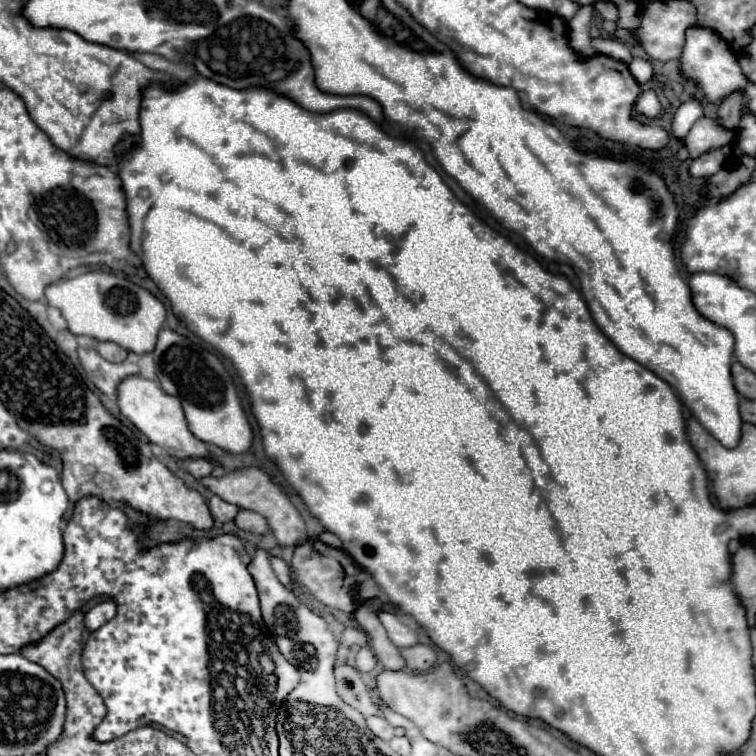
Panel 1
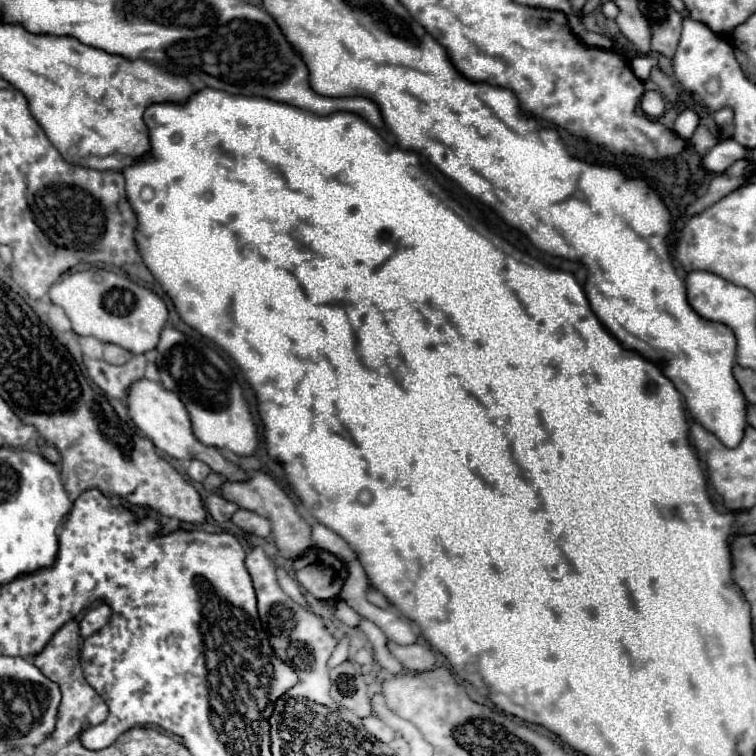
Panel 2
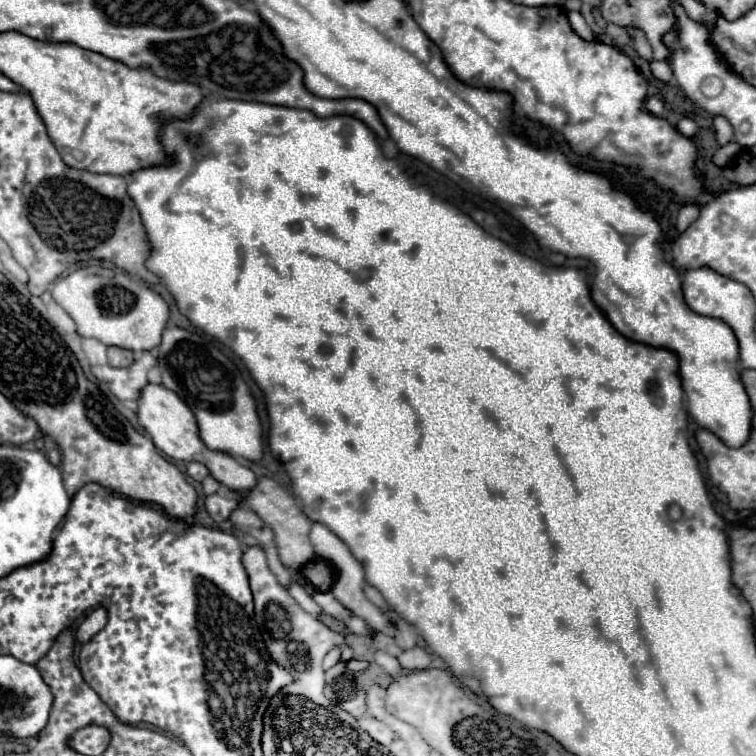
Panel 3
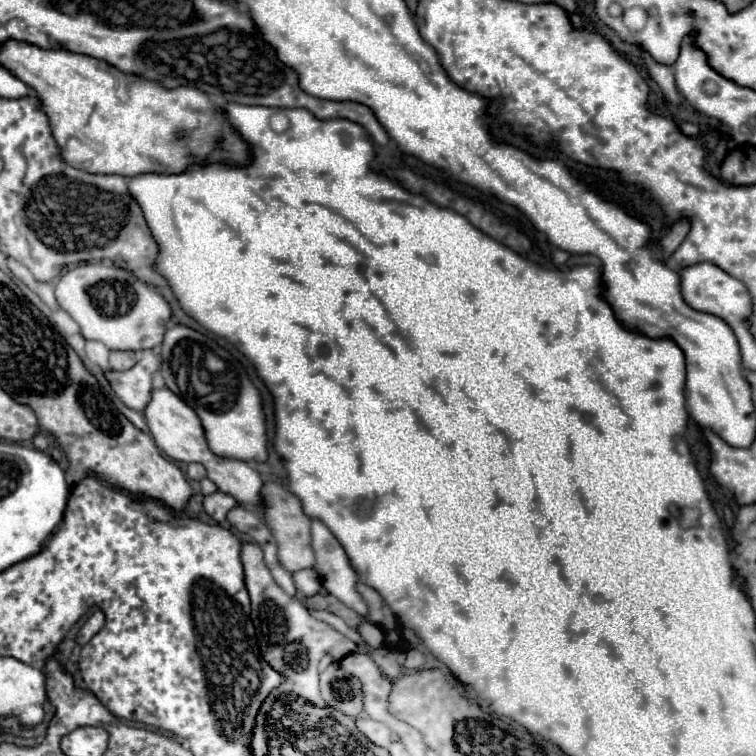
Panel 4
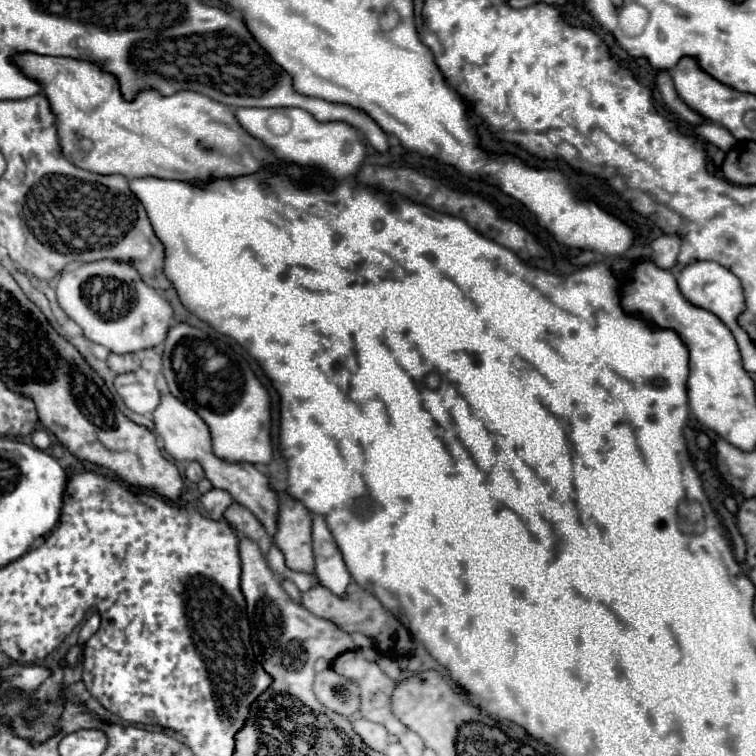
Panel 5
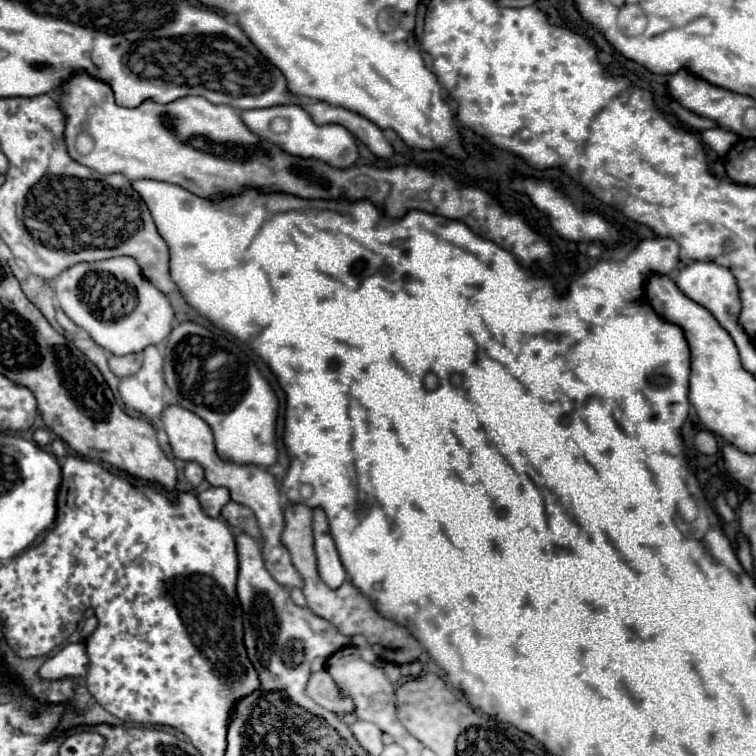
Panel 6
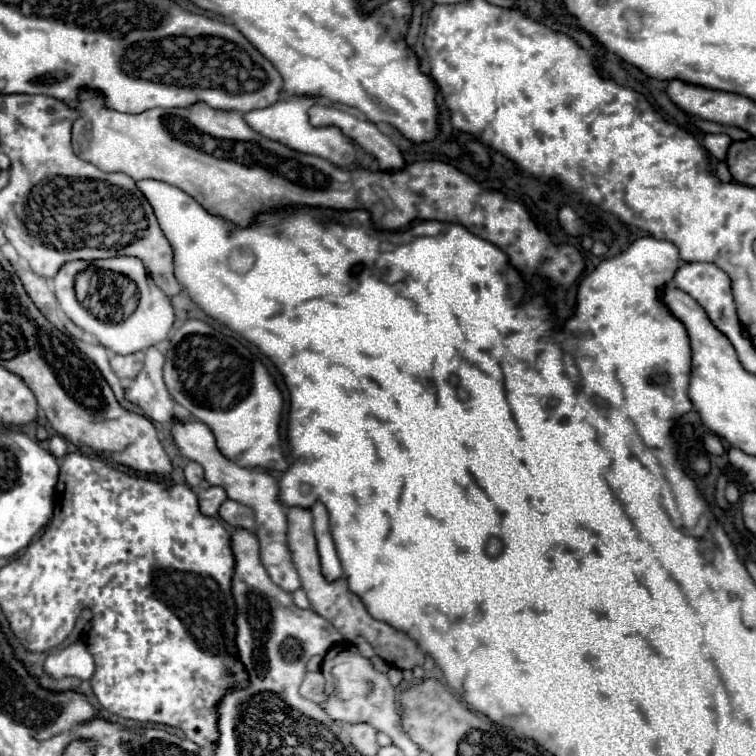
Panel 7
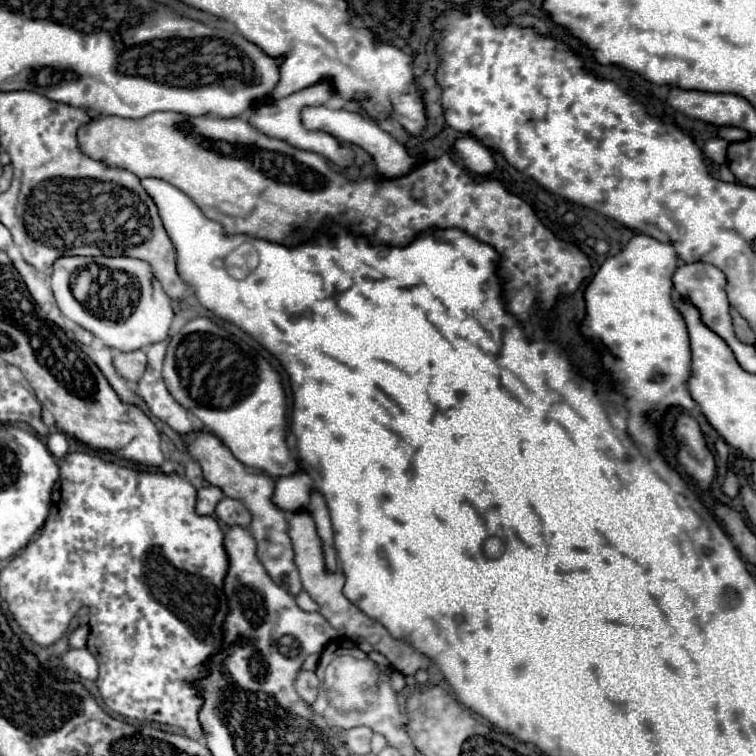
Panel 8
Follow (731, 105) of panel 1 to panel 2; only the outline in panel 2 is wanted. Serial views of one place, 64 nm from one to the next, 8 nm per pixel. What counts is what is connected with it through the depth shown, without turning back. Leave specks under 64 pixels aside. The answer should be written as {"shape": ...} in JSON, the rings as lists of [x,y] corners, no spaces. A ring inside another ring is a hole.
{"shape":[[[720,108],[716,114],[714,114],[714,120],[720,128],[720,136],[726,140],[726,138],[732,138],[732,132],[734,132],[734,110],[732,108]]]}

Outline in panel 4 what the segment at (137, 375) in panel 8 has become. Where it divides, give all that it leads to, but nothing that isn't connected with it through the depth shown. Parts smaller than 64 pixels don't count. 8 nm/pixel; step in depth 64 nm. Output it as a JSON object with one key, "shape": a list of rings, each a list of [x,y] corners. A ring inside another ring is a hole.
{"shape":[[[112,350],[110,352],[110,368],[114,370],[126,370],[134,366],[134,352],[120,352],[120,350]]]}

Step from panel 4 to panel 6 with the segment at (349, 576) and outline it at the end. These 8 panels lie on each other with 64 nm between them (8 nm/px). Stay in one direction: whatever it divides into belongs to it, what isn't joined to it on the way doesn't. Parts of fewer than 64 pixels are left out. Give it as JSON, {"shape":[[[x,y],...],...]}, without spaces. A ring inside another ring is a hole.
{"shape":[[[314,510],[314,550],[318,558],[318,574],[330,588],[340,588],[346,580],[346,570],[328,530],[328,520],[322,510]]]}

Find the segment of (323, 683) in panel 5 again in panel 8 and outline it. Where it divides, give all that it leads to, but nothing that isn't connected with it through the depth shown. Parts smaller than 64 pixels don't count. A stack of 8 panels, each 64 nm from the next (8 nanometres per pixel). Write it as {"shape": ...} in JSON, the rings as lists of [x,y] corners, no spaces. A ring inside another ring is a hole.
{"shape":[[[300,672],[296,680],[296,692],[304,702],[312,704],[318,698],[318,688],[320,688],[320,680],[314,672]]]}

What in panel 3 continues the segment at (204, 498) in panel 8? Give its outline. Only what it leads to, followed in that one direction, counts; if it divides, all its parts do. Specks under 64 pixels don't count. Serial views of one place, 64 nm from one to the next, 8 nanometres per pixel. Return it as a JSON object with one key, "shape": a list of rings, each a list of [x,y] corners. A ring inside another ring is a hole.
{"shape":[[[212,494],[212,496],[206,498],[206,510],[208,510],[208,514],[212,516],[214,522],[226,520],[238,506],[240,506],[238,498],[232,498],[232,496]]]}

